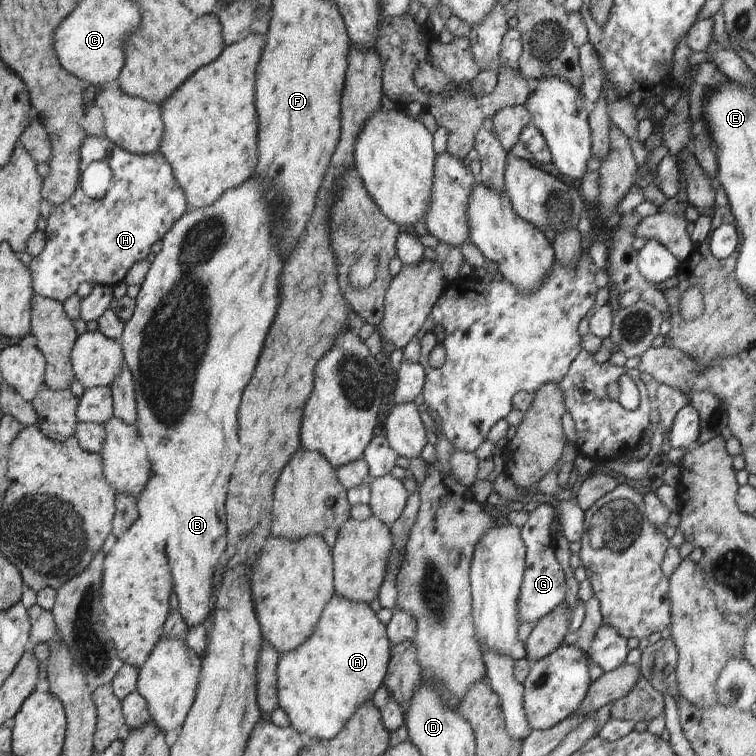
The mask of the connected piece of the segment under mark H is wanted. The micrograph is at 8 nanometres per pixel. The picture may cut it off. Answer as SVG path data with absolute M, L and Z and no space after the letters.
M86 135L80 145L81 172L91 162L106 161L111 168L113 179L106 196L93 199L84 194L80 183L76 185L74 194L66 202L55 206L48 216L44 230L45 247L40 254L33 257L29 269L32 277L32 288L40 296L63 303L69 296L76 294L82 282L95 285L115 287L123 282L130 267L136 262L146 259L152 245L160 242L187 210L184 191L177 185L173 177L172 167L166 162L164 155L158 151L152 154L132 154L113 143L108 137Z

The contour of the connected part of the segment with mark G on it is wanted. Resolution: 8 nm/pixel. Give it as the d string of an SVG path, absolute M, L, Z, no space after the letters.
M542 503L530 512L528 521L520 529L522 540L526 545L526 568L517 600L517 618L520 624L534 623L545 614L551 613L560 603L564 603L568 587L565 584L564 571L554 556L555 539L550 532L554 518L556 518L556 508Z

